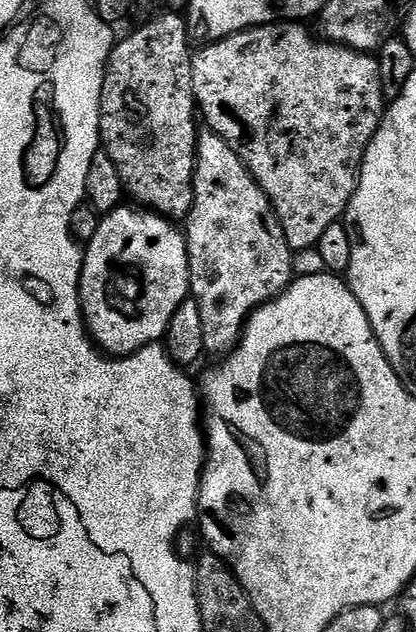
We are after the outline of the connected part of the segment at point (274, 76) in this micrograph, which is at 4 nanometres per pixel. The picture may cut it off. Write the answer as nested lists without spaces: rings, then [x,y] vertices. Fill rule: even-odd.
[[[261,26],[248,28],[233,36],[205,43],[204,48],[192,58],[192,77],[194,78],[194,98],[199,115],[214,134],[218,134],[242,158],[242,162],[250,170],[250,174],[258,182],[258,186],[267,194],[268,201],[282,222],[282,230],[286,234],[286,242],[293,253],[310,250],[322,238],[323,232],[330,226],[341,223],[344,213],[348,211],[348,203],[360,181],[360,167],[364,161],[366,150],[378,130],[380,120],[384,117],[386,101],[384,87],[378,70],[376,56],[366,52],[356,52],[345,48],[342,44],[330,44],[323,38],[311,36],[304,26]]]

